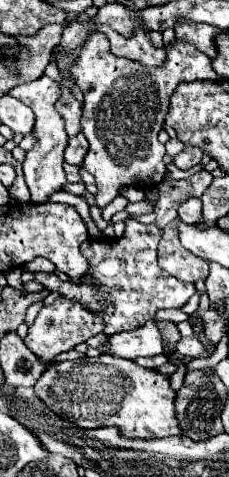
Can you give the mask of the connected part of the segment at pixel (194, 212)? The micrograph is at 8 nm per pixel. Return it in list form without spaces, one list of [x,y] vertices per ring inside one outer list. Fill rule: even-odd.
[[[187,199],[185,203],[179,205],[179,219],[185,223],[201,223],[203,213],[201,213],[201,199]]]

